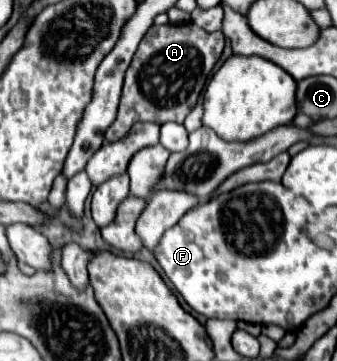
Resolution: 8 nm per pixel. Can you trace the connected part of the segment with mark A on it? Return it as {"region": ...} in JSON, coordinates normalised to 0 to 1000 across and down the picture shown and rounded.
{"region":[[[582,64],[451,69],[374,197],[350,324],[320,352],[315,391],[362,385],[409,335],[457,335],[475,346],[499,335],[540,341],[582,291],[611,235],[611,213],[623,213],[659,141],[665,97],[611,91]]]}

